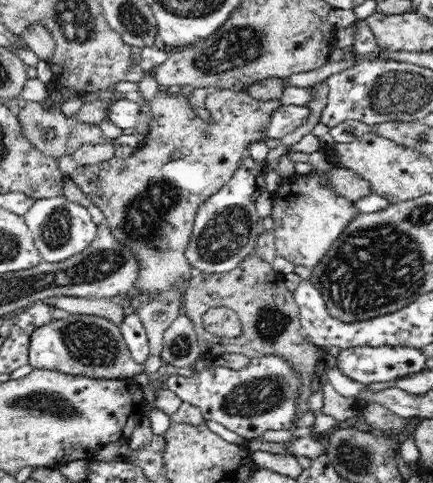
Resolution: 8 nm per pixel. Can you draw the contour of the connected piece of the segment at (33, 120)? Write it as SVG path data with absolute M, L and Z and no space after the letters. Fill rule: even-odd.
M26 102L17 116L21 135L42 154L59 159L66 155L70 128L66 126L66 116L60 114L60 106L46 110L40 102Z

